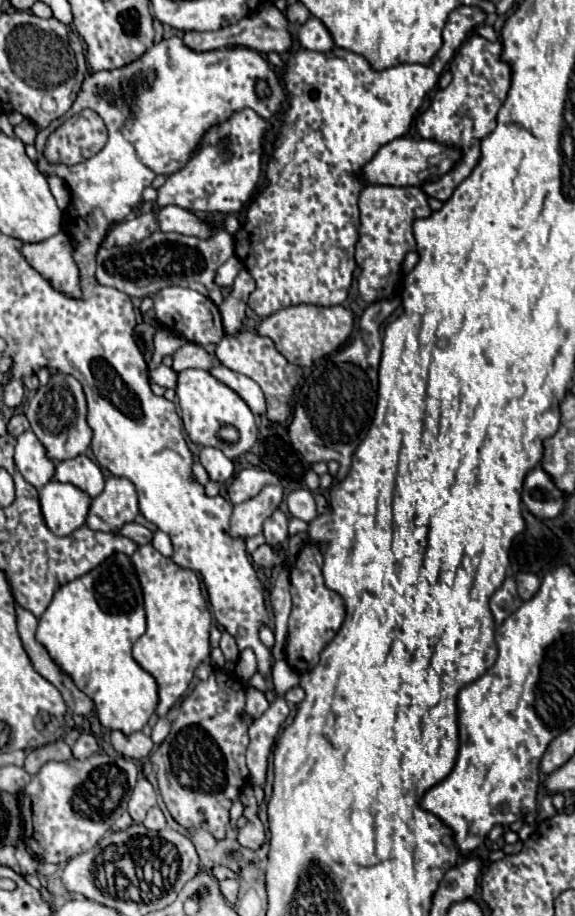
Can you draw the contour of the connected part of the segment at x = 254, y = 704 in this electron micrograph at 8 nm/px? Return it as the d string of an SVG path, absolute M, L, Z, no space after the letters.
M248 687L245 711L247 711L252 719L258 719L266 709L268 709L268 701L266 701L264 693L253 687Z

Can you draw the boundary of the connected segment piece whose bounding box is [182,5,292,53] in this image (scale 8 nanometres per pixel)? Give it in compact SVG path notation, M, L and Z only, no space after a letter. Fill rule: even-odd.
M264 5L264 7L260 7L260 13L252 13L252 15L244 17L242 21L238 21L236 25L228 25L218 31L208 31L208 33L188 31L188 33L184 33L182 41L184 41L184 45L188 45L192 51L198 51L198 53L212 51L212 49L224 49L224 47L248 47L248 49L254 49L260 53L268 53L268 51L282 53L292 43L290 33L288 33L288 21L274 5Z

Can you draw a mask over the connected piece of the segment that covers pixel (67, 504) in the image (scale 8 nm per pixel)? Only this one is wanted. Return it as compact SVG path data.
M48 481L40 491L40 507L44 523L58 537L68 535L84 525L90 497L70 483Z

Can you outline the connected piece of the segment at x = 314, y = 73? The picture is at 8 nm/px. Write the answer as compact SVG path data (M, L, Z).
M456 7L444 25L444 45L430 67L398 65L384 71L374 71L362 55L348 55L344 51L342 57L334 57L332 53L300 49L288 59L282 71L282 83L288 95L288 109L284 111L278 139L272 143L272 155L266 165L266 177L270 183L250 203L246 221L234 233L234 255L244 263L246 271L256 281L256 289L248 295L248 307L260 319L270 317L278 309L300 303L344 303L352 285L356 269L354 249L356 241L360 239L358 195L366 187L366 181L362 179L362 167L388 141L394 141L408 133L424 95L430 91L430 87L438 83L438 73L444 71L458 47L484 21L486 13L480 7Z

